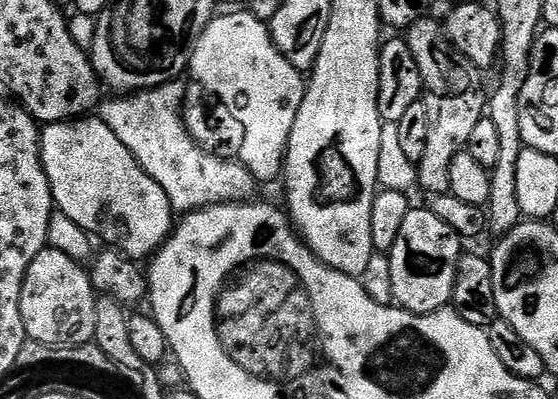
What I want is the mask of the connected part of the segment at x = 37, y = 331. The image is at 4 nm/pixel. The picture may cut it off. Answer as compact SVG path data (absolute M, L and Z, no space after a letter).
M46 247L39 255L35 255L21 292L21 314L26 338L50 347L83 345L94 340L98 294L90 280L90 274L81 268L78 262L63 255L63 251L52 247Z

